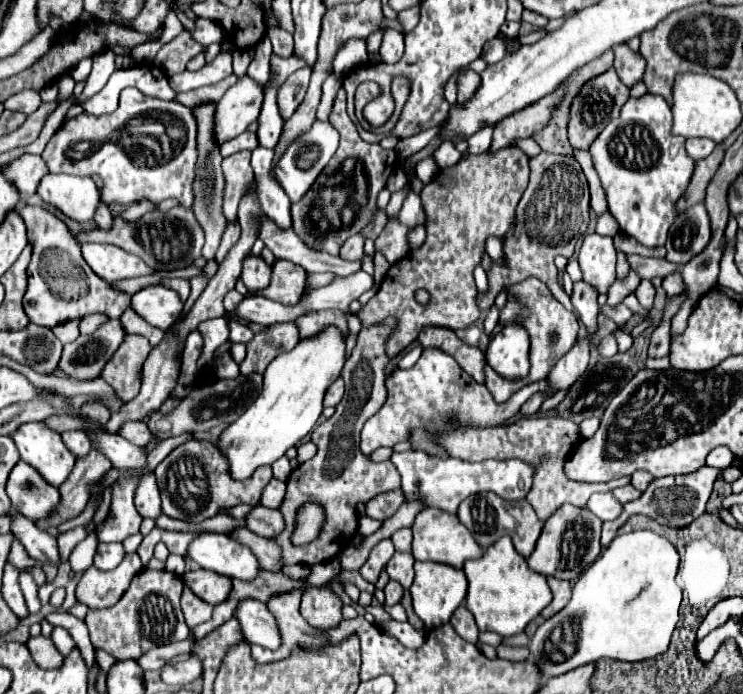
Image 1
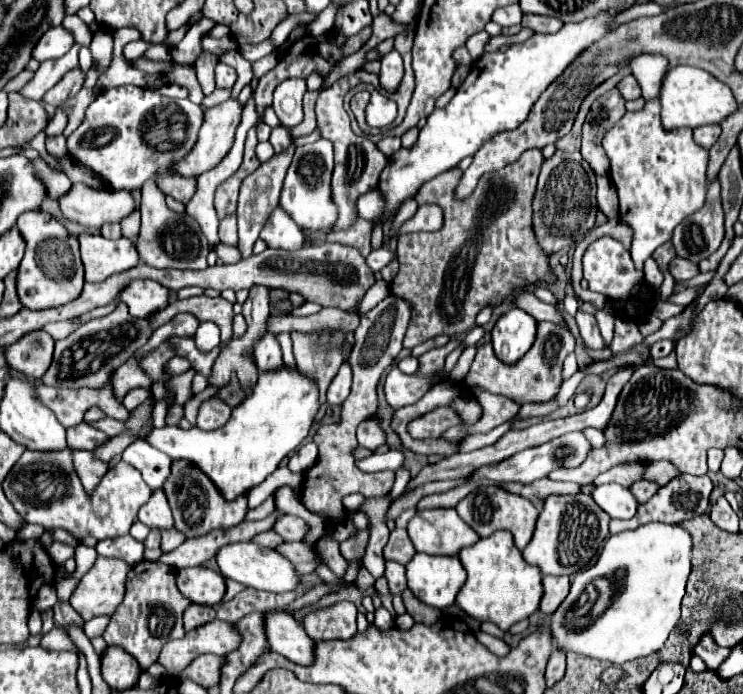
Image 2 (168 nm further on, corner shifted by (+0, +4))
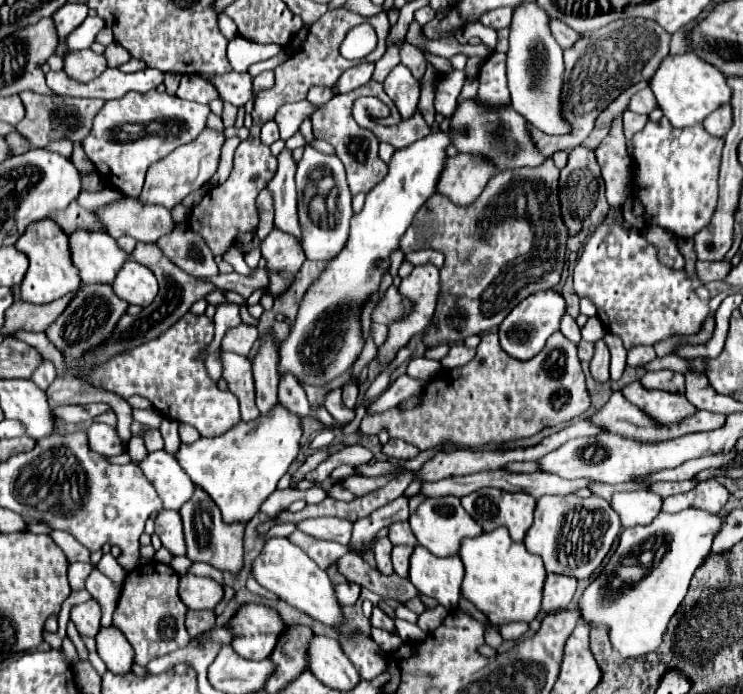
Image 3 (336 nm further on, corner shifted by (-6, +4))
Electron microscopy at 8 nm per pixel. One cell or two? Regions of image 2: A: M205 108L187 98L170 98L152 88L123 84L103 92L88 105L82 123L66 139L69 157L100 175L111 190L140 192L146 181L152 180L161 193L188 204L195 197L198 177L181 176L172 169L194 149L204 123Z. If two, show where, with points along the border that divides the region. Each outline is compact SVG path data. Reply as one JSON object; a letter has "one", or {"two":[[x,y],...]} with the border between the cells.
{"A":"one"}

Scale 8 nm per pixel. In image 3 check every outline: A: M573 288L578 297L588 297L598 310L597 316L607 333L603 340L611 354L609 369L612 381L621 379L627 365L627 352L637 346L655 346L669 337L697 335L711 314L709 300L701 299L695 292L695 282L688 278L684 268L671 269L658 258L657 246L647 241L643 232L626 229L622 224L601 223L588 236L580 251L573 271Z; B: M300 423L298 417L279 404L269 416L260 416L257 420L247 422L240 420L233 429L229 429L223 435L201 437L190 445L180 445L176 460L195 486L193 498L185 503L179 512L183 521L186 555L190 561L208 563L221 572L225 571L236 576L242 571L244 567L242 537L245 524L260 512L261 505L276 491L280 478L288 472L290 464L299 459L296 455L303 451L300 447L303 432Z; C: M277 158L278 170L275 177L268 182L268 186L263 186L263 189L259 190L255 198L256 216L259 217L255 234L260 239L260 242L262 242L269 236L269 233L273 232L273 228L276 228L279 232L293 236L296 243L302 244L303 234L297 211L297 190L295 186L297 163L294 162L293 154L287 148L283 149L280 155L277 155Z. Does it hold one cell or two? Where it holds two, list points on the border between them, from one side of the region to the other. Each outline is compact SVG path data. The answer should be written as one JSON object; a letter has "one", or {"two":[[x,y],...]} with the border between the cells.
{"A":{"two":[[607,333],[615,335],[627,351]]},"B":{"two":[[195,486],[206,493],[214,503],[221,518],[227,524],[244,524]]},"C":{"two":[[268,185],[272,191],[274,210],[272,225],[274,227]]}}

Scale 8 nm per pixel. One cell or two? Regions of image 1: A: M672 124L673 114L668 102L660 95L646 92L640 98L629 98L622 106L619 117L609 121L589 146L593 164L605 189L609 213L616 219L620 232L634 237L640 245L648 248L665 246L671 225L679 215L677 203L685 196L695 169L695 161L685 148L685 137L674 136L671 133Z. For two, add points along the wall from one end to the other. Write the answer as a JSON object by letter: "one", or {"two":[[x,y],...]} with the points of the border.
{"A":"one"}

